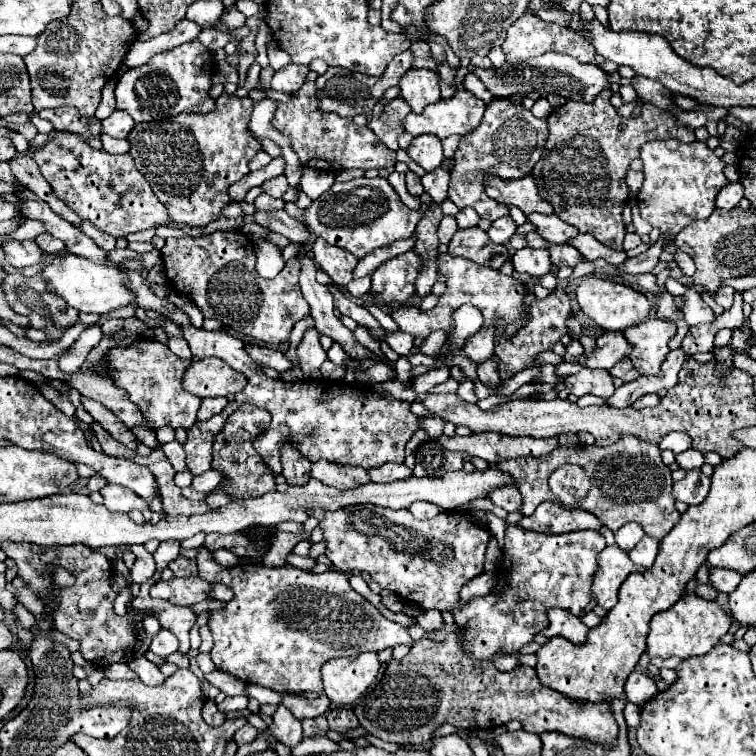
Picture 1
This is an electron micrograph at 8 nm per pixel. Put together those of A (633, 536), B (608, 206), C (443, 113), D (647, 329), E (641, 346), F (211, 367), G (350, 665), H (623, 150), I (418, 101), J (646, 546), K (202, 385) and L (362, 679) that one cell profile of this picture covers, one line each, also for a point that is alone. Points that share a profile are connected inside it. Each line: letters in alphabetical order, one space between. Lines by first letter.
A
B H
C
D E
F K
G L
I
J

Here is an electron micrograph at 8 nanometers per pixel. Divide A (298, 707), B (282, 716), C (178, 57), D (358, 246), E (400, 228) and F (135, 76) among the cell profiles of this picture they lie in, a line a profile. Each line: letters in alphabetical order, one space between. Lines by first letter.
A
B
C F
D E

